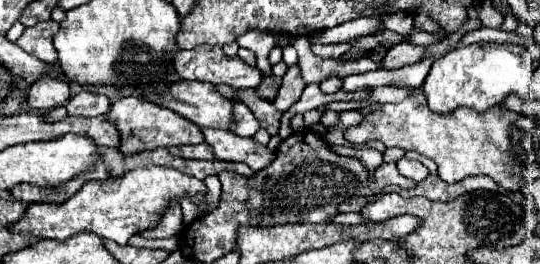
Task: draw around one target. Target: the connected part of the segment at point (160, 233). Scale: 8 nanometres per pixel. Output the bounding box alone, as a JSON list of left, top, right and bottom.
[142,201,184,239]

